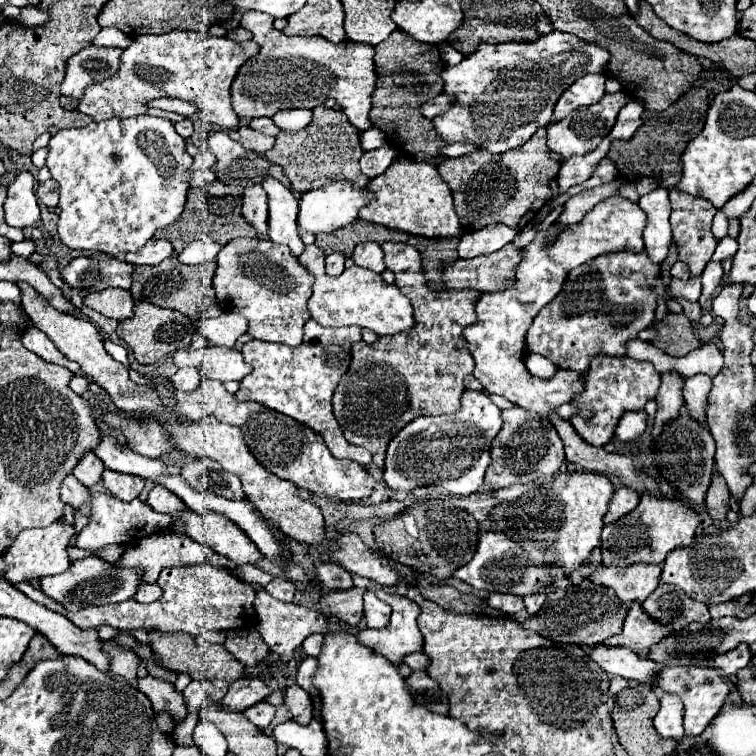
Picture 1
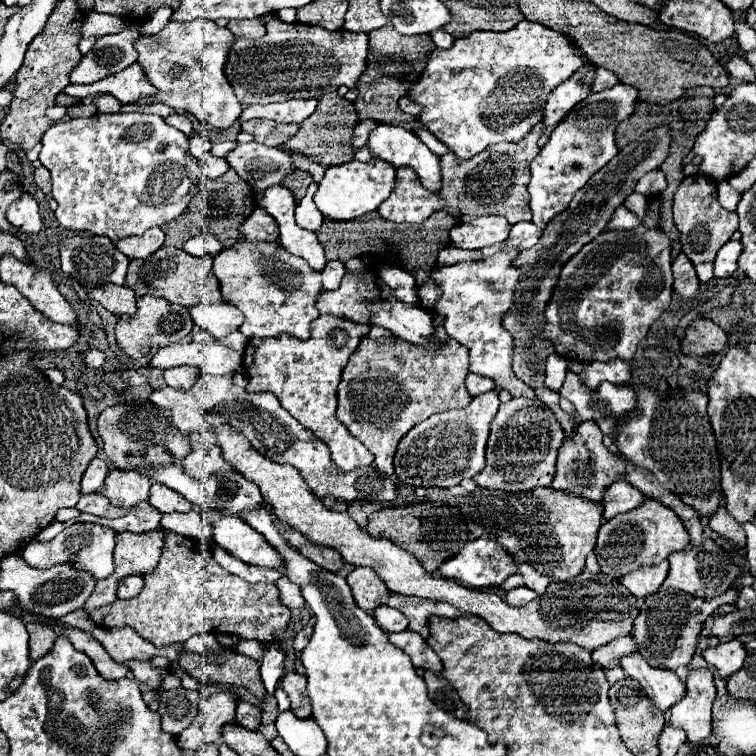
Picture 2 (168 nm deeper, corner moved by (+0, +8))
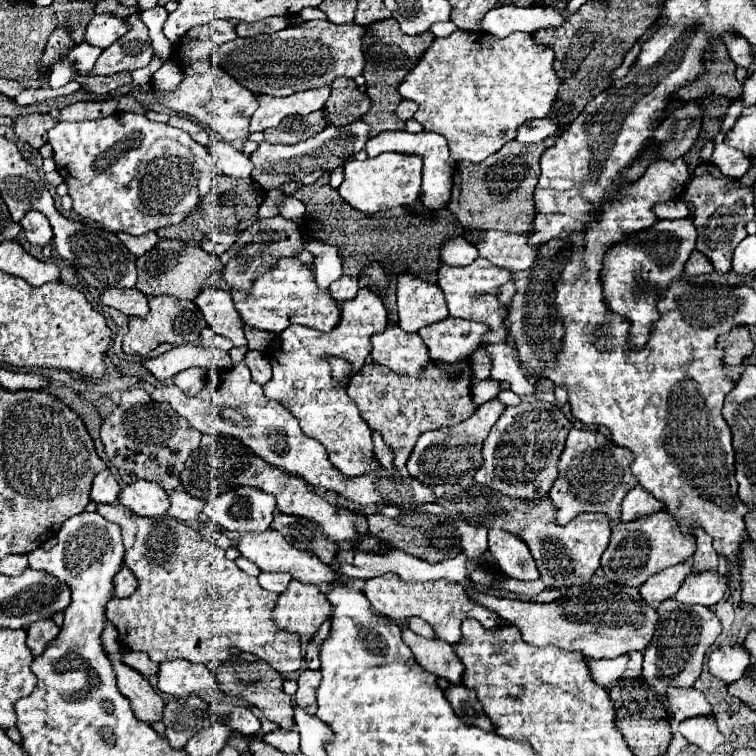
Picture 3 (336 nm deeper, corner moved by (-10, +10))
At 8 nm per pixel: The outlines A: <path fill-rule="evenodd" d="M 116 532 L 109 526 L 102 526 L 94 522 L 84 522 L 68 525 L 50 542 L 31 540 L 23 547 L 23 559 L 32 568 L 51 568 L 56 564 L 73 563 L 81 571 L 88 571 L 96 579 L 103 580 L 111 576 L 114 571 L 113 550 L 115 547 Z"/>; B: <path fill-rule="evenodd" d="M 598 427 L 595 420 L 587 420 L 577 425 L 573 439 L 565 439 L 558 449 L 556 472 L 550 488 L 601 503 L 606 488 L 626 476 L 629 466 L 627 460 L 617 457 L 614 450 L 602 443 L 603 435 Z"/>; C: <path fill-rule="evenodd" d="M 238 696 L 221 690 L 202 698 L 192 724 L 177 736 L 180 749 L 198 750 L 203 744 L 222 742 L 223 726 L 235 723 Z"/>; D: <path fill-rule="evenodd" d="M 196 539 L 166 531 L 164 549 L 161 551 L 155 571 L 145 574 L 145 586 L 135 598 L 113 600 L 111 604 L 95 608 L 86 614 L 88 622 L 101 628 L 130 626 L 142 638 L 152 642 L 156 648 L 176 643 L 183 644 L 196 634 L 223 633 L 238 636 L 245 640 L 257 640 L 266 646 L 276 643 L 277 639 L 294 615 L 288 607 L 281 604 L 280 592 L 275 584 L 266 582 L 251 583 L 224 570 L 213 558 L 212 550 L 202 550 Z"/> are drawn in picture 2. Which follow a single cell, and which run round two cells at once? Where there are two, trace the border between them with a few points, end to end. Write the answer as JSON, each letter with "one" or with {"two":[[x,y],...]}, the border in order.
{"A":"one","B":"one","C":"one","D":"one"}

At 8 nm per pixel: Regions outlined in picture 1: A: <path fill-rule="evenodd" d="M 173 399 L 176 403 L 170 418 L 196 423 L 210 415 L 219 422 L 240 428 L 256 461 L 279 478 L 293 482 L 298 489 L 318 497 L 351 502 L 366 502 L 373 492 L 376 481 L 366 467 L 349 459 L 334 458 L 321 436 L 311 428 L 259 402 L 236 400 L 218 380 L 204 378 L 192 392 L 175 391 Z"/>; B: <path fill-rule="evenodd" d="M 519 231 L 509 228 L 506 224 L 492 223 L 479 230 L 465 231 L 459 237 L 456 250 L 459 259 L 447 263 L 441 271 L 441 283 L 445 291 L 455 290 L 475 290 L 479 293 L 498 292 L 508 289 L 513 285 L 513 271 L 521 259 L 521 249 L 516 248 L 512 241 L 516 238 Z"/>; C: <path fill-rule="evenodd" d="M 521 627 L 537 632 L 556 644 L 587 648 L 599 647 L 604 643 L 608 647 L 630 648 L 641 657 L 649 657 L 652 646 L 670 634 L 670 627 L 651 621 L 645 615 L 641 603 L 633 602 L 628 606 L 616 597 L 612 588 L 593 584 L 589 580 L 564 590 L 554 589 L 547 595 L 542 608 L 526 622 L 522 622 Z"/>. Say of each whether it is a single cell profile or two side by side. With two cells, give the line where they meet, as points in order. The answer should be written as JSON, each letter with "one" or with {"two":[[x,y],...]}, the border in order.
{"A":"one","B":{"two":[[511,243],[503,245],[490,253],[459,259]]},"C":{"two":[[629,606],[621,632],[608,637],[602,642]]}}

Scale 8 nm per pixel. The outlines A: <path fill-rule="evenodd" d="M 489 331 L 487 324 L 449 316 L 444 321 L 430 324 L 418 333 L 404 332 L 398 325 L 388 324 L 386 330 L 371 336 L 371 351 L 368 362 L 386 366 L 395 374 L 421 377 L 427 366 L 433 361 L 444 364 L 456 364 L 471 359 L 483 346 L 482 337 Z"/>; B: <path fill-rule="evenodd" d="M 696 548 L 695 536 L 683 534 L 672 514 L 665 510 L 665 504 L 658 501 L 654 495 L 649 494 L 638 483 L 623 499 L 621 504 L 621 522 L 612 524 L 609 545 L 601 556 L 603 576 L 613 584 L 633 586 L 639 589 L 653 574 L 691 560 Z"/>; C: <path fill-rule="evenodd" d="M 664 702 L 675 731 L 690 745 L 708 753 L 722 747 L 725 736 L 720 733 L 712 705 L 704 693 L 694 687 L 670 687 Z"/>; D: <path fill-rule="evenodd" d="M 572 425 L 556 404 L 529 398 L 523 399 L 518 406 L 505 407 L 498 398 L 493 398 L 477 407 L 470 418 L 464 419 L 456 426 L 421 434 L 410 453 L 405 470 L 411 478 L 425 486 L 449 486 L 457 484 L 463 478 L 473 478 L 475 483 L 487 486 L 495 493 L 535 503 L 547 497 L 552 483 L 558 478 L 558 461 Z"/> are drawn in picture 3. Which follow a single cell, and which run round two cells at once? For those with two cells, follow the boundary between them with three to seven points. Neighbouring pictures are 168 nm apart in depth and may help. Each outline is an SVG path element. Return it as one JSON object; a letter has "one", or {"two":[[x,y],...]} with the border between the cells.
{"A":{"two":[[417,333],[427,348],[432,361]]},"B":{"two":[[664,509],[662,508],[654,513],[633,520],[621,521]]},"C":{"two":[[714,717],[697,715],[674,724]]},"D":{"two":[[505,407],[482,442],[480,450],[481,463],[473,475],[474,478]]}}

